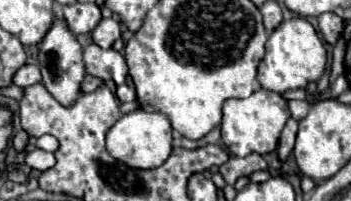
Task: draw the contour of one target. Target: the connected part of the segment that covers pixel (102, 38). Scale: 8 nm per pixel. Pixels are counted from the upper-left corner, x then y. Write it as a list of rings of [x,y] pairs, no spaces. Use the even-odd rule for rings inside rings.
[[[101,19],[93,31],[93,43],[101,49],[111,49],[111,45],[121,37],[119,23],[115,19]]]

